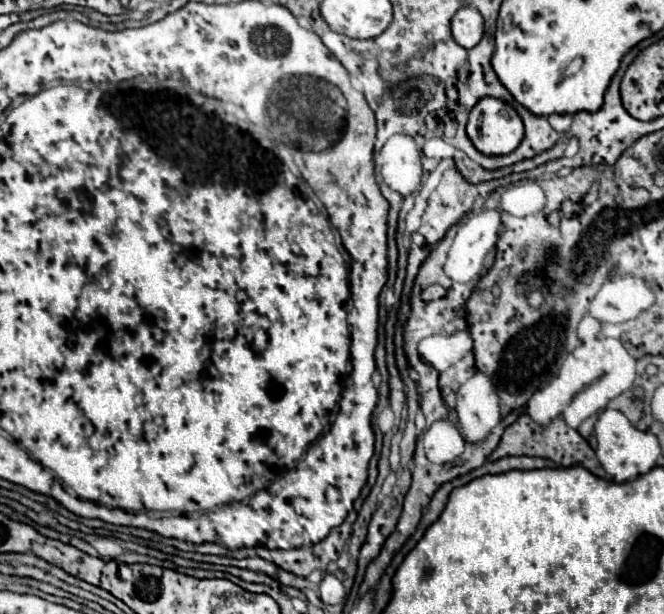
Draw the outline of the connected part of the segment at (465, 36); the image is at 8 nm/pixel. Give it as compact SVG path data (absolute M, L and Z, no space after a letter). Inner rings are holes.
M460 7L452 17L452 37L458 45L470 49L474 47L484 33L482 15L472 7Z

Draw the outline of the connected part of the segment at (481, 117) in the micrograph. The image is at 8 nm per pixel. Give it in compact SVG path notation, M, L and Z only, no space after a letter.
M484 97L472 109L466 133L482 155L498 157L518 147L524 137L524 127L512 107L494 97Z

